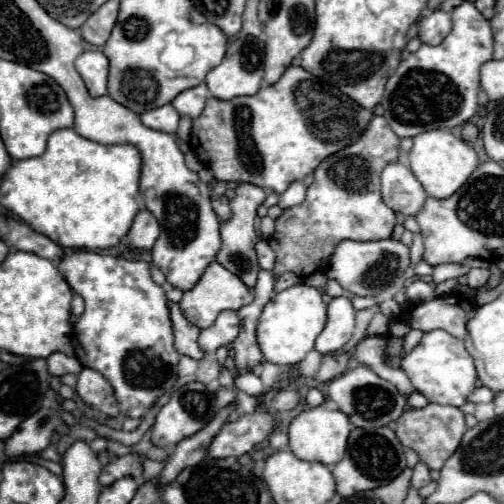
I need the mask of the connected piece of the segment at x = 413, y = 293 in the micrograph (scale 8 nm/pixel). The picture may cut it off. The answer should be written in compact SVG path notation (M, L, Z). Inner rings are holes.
M417 280L406 287L405 293L410 302L424 302L436 297L434 290L434 284Z

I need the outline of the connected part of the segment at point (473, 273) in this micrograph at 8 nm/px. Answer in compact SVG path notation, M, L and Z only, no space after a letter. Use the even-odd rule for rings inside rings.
M470 269L470 271L466 273L466 279L468 279L466 285L468 285L470 289L480 289L480 287L486 285L488 277L490 277L488 269Z

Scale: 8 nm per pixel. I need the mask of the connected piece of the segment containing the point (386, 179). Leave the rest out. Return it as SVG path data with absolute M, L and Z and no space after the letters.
M394 161L382 171L382 199L394 211L416 215L426 201L426 191L404 161Z

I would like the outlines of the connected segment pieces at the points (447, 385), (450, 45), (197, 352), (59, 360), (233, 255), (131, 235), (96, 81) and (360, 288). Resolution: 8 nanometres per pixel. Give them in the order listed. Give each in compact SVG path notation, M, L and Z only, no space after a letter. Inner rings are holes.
M434 329L434 331L424 333L420 343L410 353L406 353L398 359L398 367L410 377L412 385L430 403L462 407L466 403L468 393L474 391L474 383L476 383L474 359L468 355L464 341L452 337L444 329Z
M462 1L452 11L452 31L440 45L422 43L420 49L400 61L394 75L386 81L382 97L384 119L400 137L416 137L432 129L452 129L468 123L478 109L480 67L492 59L490 21L470 1Z
M170 303L170 319L172 319L172 329L174 329L174 347L180 355L188 355L194 359L202 359L204 353L196 345L196 337L200 335L200 329L192 325L182 313L178 303Z
M52 353L48 357L48 371L52 375L66 375L66 373L80 373L82 363L76 357L68 357L64 353Z
M244 183L236 189L236 197L230 199L230 209L232 209L232 219L228 219L226 223L222 223L220 227L220 235L222 235L222 249L216 255L216 261L222 263L228 271L232 271L234 275L238 275L242 279L244 285L248 285L250 289L256 283L256 275L260 271L258 267L258 259L256 259L256 251L254 245L258 241L258 235L254 231L254 219L256 219L256 209L258 205L264 201L266 193L250 183Z
M140 209L128 231L128 241L136 249L150 249L158 237L158 233L160 233L158 221L152 217L152 213L148 209Z
M86 51L76 59L76 71L86 83L86 89L92 97L106 95L106 77L108 77L108 59L102 51Z
M346 239L336 245L326 275L336 279L342 285L342 289L346 289L354 295L370 297L370 295L382 293L384 289L388 289L390 285L400 281L404 271L408 269L408 265L410 265L408 247L404 243L400 243L398 239L384 239L384 241L350 241L350 239Z

